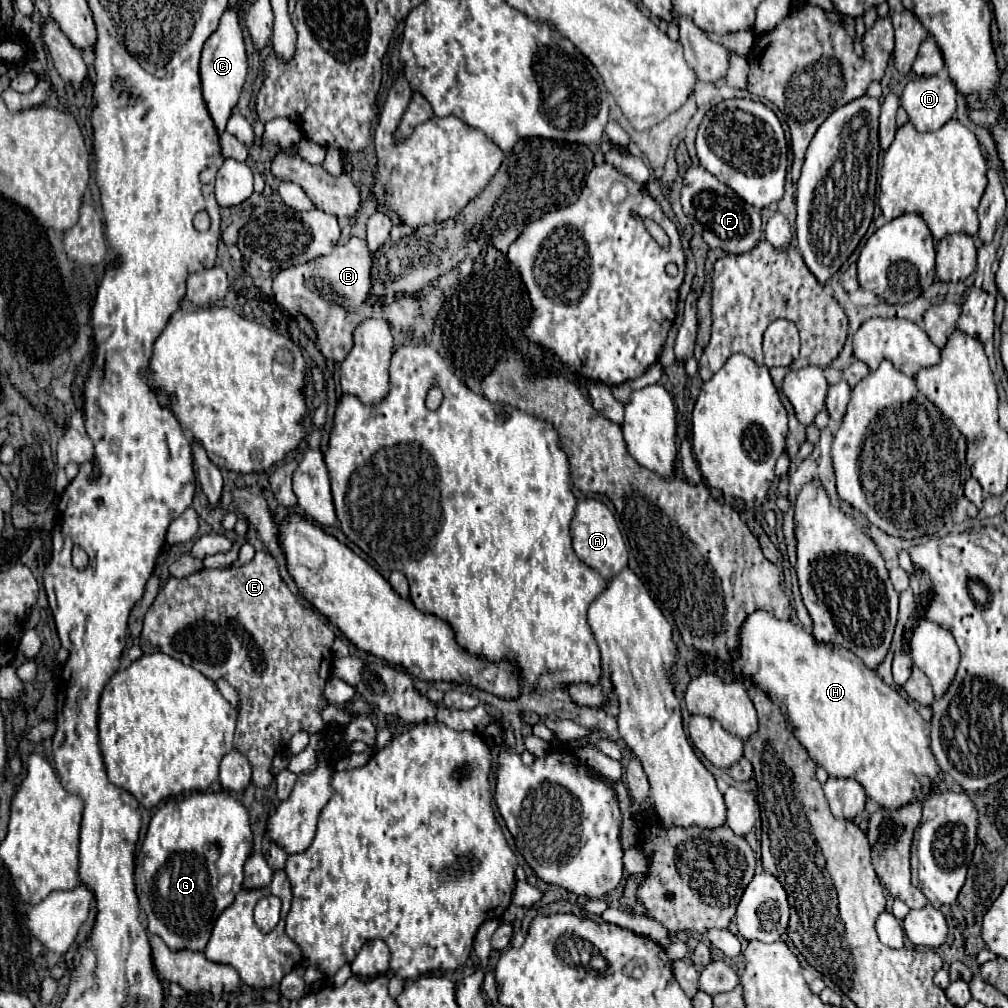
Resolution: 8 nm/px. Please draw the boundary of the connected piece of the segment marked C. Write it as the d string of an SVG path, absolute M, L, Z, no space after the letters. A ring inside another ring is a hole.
M234 3L224 11L218 29L208 37L208 41L202 49L202 63L200 63L204 101L208 105L208 111L214 119L218 133L224 133L224 129L226 129L226 121L238 101L246 73L248 73L248 63L246 63L244 33L240 27L240 3Z

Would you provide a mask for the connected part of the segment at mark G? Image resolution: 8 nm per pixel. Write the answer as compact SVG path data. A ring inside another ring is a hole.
M198 791L184 799L174 799L164 803L152 817L135 860L136 892L140 891L140 899L148 899L148 901L140 901L140 907L146 913L148 933L158 935L172 951L182 951L182 949L204 951L218 915L228 905L232 905L236 893L242 889L244 861L252 853L252 841L254 835L250 829L250 815L246 807L224 791L218 793ZM224 875L232 875L234 879L232 891L226 895L218 891L218 881Z

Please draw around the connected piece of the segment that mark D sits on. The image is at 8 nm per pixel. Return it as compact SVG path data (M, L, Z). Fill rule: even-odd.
M916 77L902 93L902 107L918 131L938 131L956 111L956 87L948 77Z

